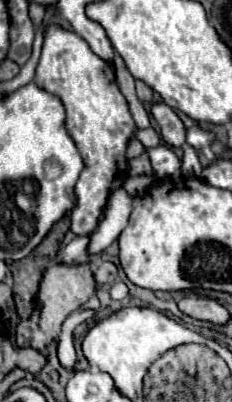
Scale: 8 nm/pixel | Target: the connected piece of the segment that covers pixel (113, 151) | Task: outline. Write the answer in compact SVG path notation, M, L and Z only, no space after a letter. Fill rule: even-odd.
M49 27L37 65L37 85L57 95L65 105L67 129L85 165L75 185L75 207L71 211L69 229L75 235L89 235L99 223L109 193L115 187L121 187L127 179L129 167L125 149L137 127L127 101L117 87L113 67L103 63L103 59L99 59L77 33Z

